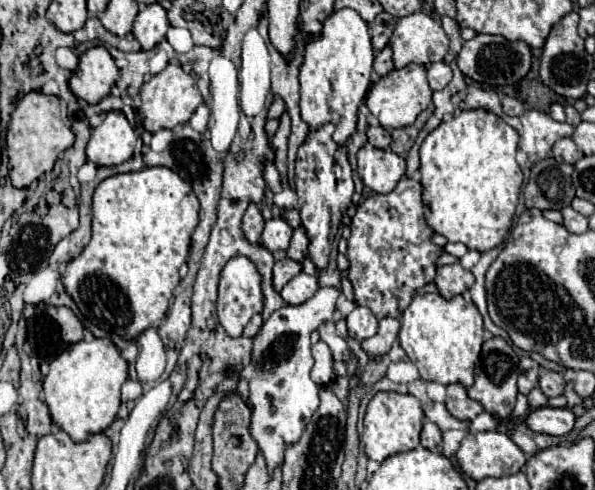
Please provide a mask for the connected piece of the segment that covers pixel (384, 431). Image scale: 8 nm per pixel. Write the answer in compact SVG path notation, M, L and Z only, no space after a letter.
M378 392L368 402L366 416L364 416L362 440L366 444L366 456L374 462L382 462L388 456L418 448L422 418L424 418L424 412L420 408L420 402L414 396L398 394L398 392Z

